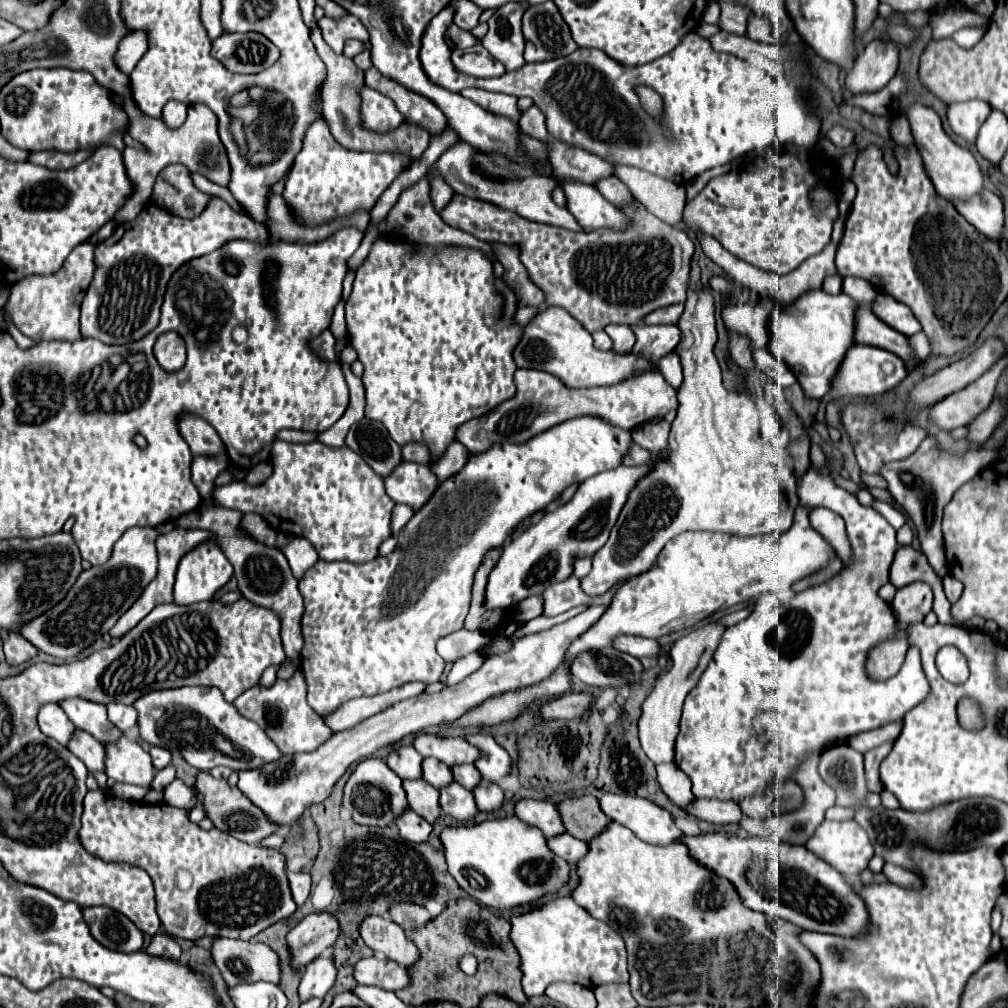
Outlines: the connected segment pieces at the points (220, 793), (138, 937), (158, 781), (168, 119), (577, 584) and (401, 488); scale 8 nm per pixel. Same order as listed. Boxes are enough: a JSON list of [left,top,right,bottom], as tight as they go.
[[195,772,279,844],[83,906,143,954],[153,764,175,790],[163,102,187,128],[541,576,622,616],[385,462,439,512]]

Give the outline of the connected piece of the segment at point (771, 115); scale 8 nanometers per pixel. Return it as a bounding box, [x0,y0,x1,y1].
[419,6,777,184]

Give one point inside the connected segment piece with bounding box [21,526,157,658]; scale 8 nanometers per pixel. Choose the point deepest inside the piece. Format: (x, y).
(102, 594)

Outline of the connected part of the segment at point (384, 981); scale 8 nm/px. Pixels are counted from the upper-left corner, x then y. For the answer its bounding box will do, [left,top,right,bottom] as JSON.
[355,958,411,990]

